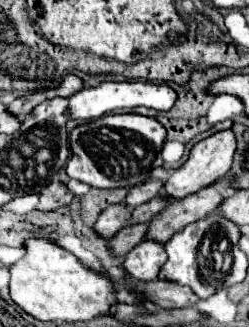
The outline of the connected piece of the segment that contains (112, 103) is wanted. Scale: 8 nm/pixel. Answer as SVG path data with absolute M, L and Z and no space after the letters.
M121 81L121 83L101 83L91 89L81 89L69 97L67 117L69 119L97 119L103 113L111 113L115 109L127 107L153 107L157 111L169 111L177 99L177 93L167 83L151 83L151 81Z

